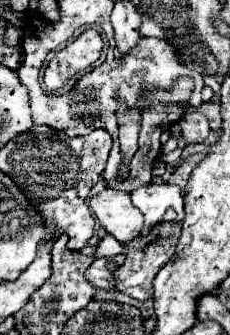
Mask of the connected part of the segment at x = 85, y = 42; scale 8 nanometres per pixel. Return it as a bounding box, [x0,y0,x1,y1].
[45,32,103,90]

